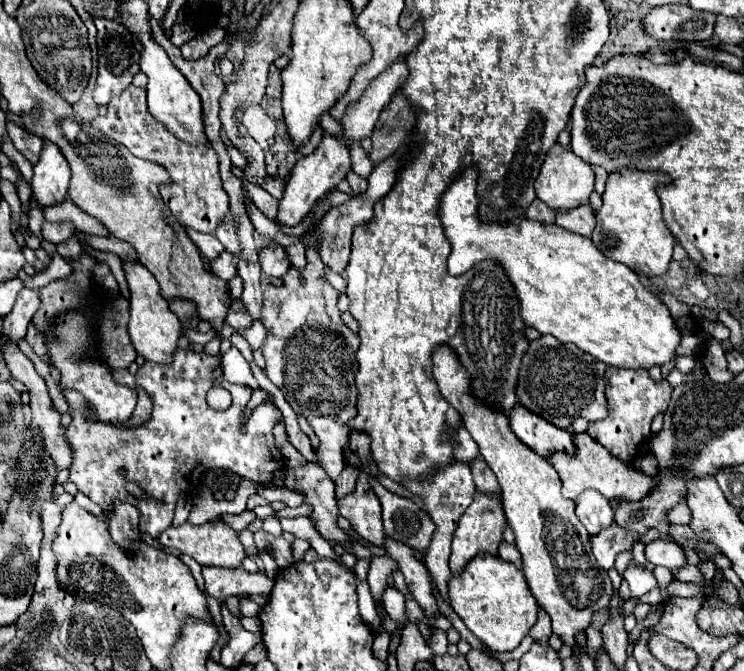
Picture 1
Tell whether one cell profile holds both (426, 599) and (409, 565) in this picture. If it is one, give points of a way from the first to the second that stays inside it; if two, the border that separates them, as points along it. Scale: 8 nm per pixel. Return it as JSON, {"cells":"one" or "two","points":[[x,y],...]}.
{"cells":"one","points":[[419,572]]}

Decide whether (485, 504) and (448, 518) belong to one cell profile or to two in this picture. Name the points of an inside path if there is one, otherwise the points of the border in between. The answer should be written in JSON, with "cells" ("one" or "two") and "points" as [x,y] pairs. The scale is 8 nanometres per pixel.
{"cells":"two","points":[[453,574],[450,571],[449,558],[454,533],[460,517],[472,504],[472,501],[475,500],[477,490]]}

